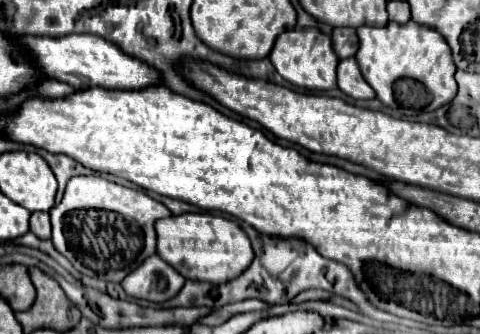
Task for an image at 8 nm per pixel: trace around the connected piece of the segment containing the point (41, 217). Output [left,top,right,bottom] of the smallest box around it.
[30,211,52,239]

